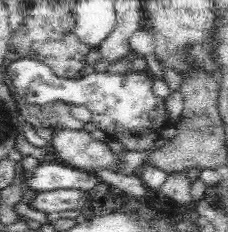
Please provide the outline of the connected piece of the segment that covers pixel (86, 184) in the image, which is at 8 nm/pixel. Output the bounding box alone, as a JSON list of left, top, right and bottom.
[24,162,101,192]

